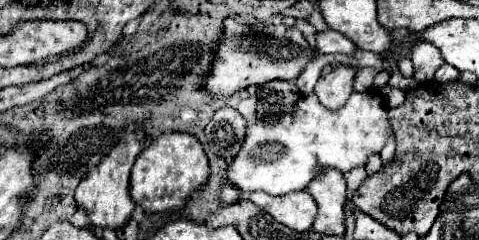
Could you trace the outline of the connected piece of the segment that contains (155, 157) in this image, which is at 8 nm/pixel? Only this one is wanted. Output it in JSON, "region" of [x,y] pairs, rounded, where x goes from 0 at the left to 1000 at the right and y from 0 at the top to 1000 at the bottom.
{"region":[[[347,550],[288,642],[271,725],[271,817],[309,883],[376,875],[397,808],[434,750],[434,733],[434,658],[413,575],[388,550]]]}

